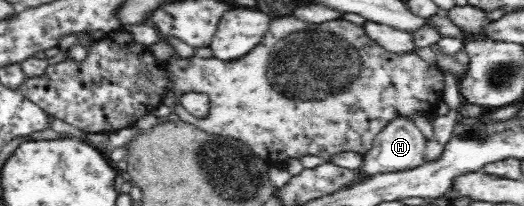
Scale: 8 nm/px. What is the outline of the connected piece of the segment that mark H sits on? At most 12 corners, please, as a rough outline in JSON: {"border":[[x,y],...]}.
{"border":[[411,118],[377,134],[342,189],[423,165],[427,141]]}

